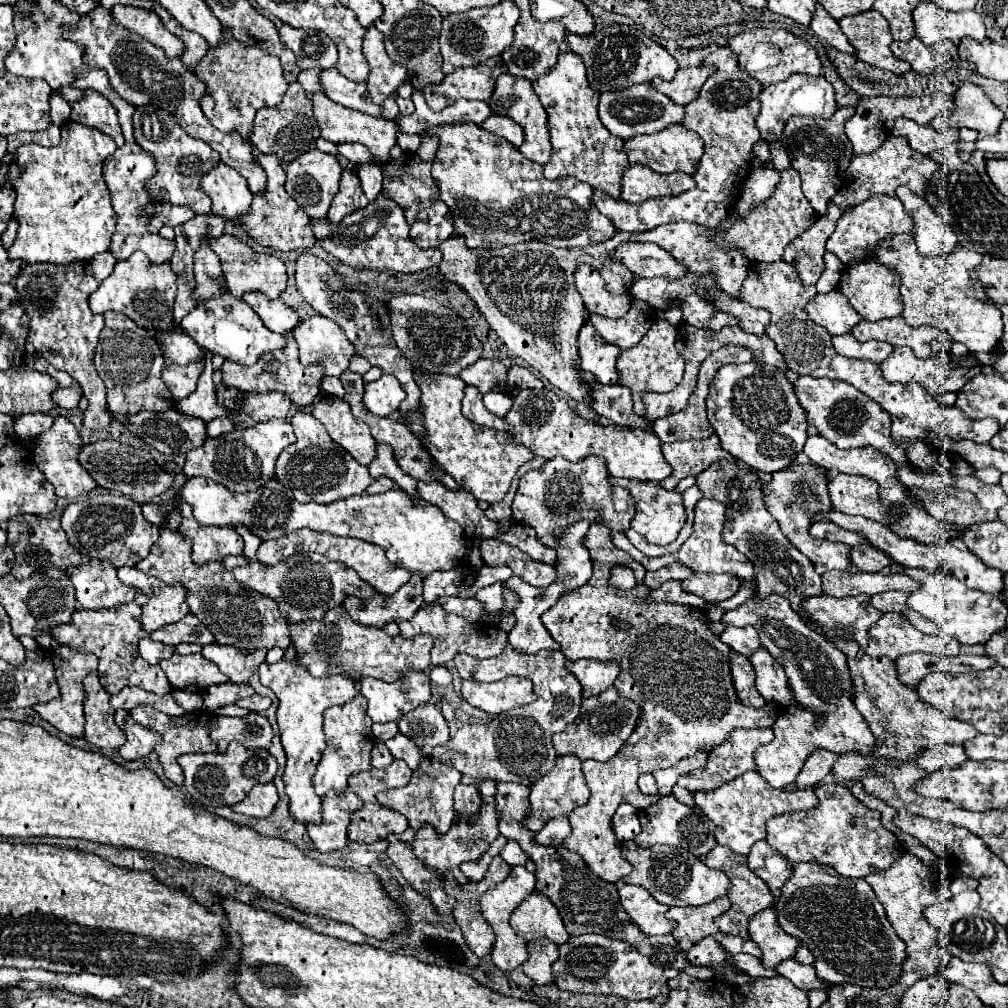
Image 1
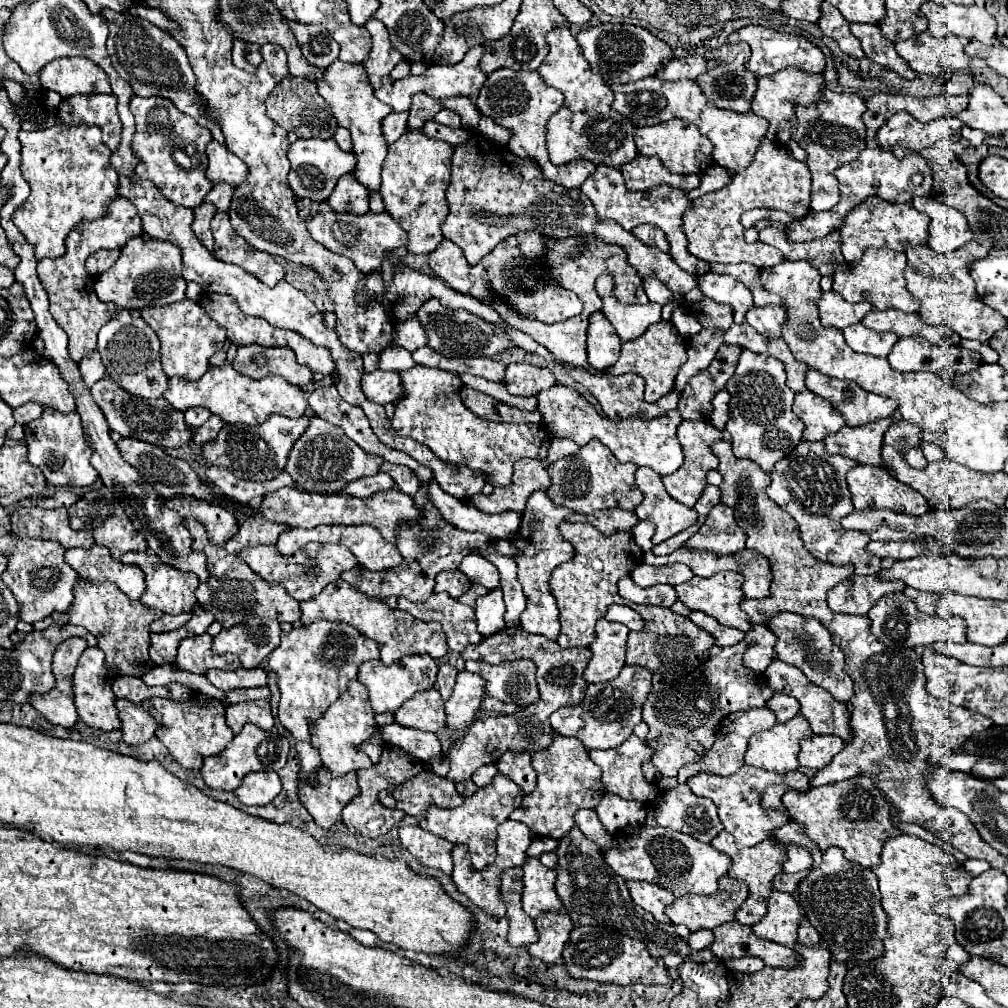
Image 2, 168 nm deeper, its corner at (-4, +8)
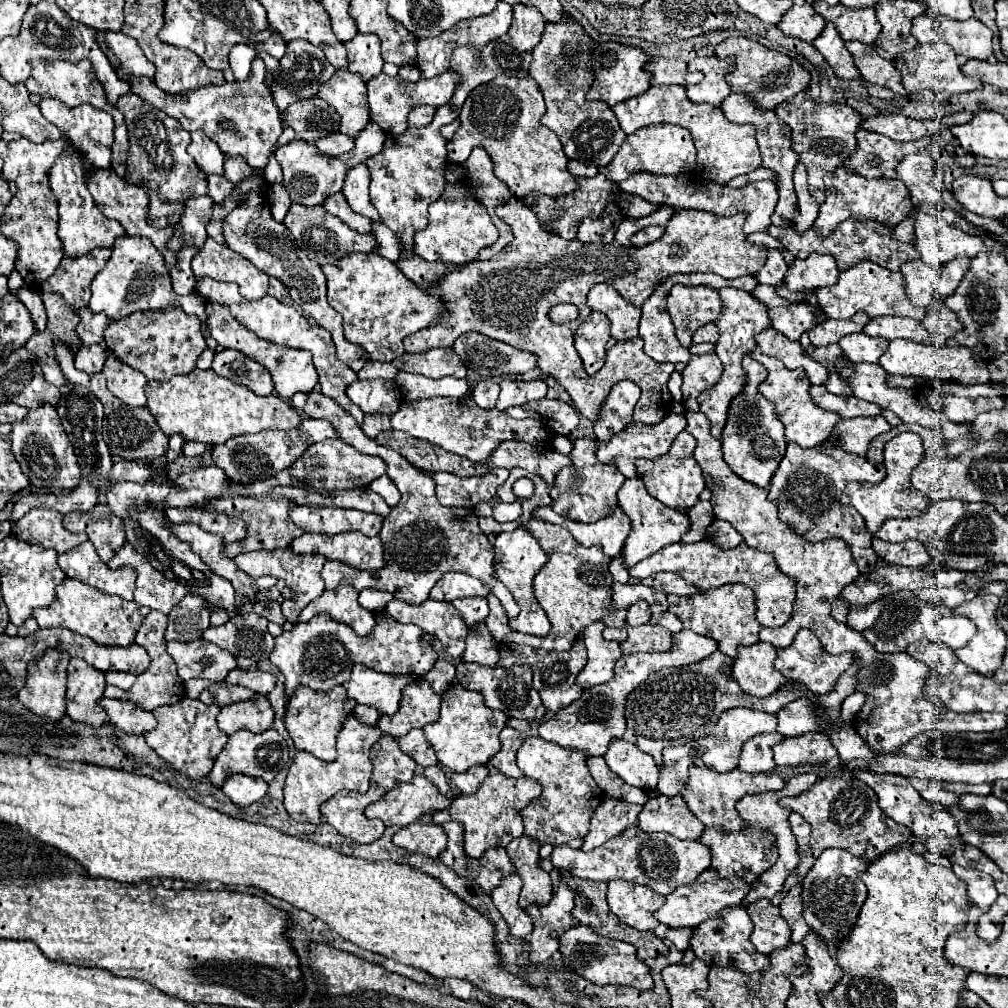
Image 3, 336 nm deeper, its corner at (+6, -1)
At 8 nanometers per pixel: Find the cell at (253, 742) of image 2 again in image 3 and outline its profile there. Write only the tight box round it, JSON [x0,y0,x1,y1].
[208,728,288,786]

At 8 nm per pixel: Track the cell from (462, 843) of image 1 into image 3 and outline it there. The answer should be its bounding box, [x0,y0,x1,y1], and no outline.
[432,774,542,858]

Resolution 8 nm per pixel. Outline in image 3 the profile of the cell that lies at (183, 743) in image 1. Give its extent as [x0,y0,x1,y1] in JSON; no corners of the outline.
[144,698,228,780]

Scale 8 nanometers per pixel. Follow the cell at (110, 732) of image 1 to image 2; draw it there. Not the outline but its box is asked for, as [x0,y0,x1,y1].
[74,647,122,731]

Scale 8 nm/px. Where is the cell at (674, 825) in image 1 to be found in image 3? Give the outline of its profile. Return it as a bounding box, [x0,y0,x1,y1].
[638,794,704,840]

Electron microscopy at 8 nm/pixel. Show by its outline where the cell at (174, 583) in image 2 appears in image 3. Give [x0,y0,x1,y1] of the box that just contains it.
[108,542,188,614]

